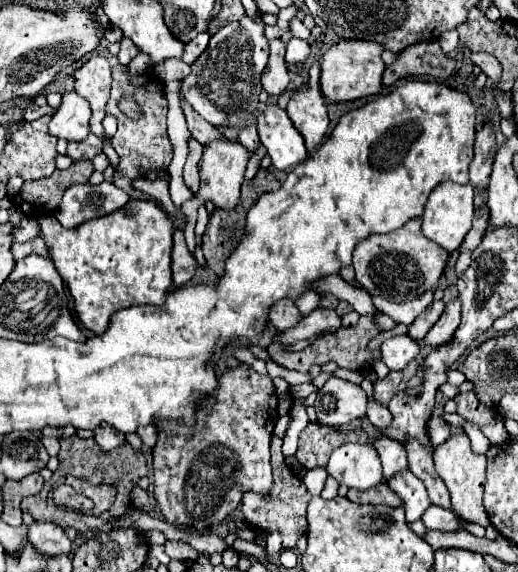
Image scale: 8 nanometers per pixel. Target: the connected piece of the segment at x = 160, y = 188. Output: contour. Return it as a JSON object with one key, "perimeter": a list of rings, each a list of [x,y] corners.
{"perimeter":[[[137,178],[133,180],[133,188],[139,188],[141,192],[145,192],[149,198],[155,198],[163,210],[171,216],[174,221],[174,227],[180,228],[183,224],[183,215],[177,211],[173,202],[171,202],[171,196],[169,196],[169,182],[167,180],[157,180],[157,182],[149,182],[145,178]]]}

